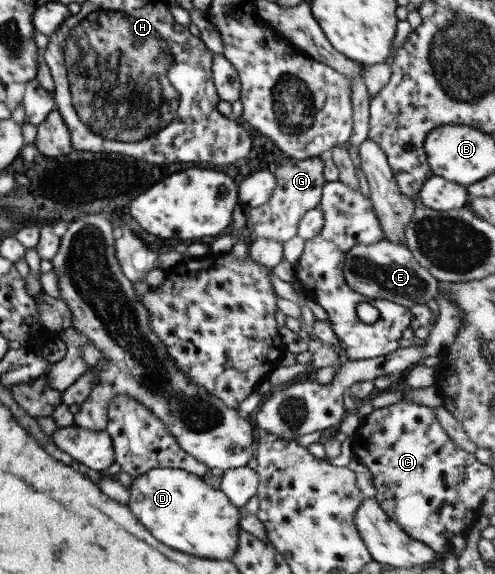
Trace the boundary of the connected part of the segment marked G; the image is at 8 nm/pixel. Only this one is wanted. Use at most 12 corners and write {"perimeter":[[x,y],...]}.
{"perimeter":[[322,157],[277,167],[267,204],[247,208],[252,238],[284,244],[327,183]]}

